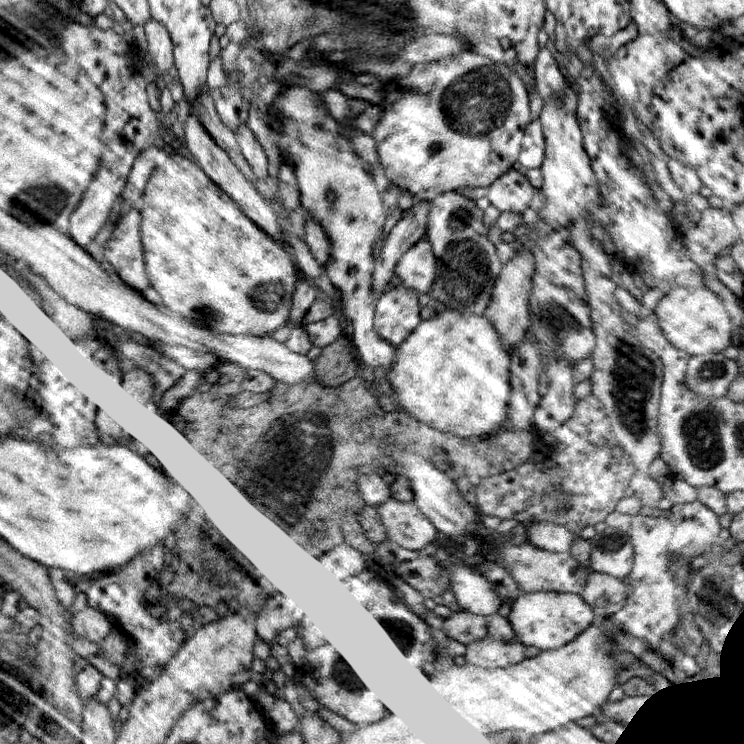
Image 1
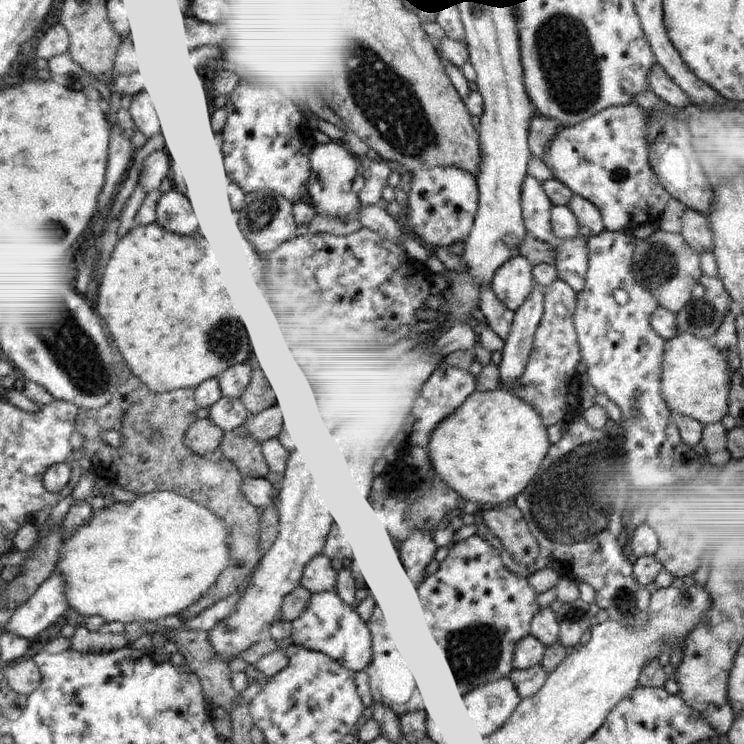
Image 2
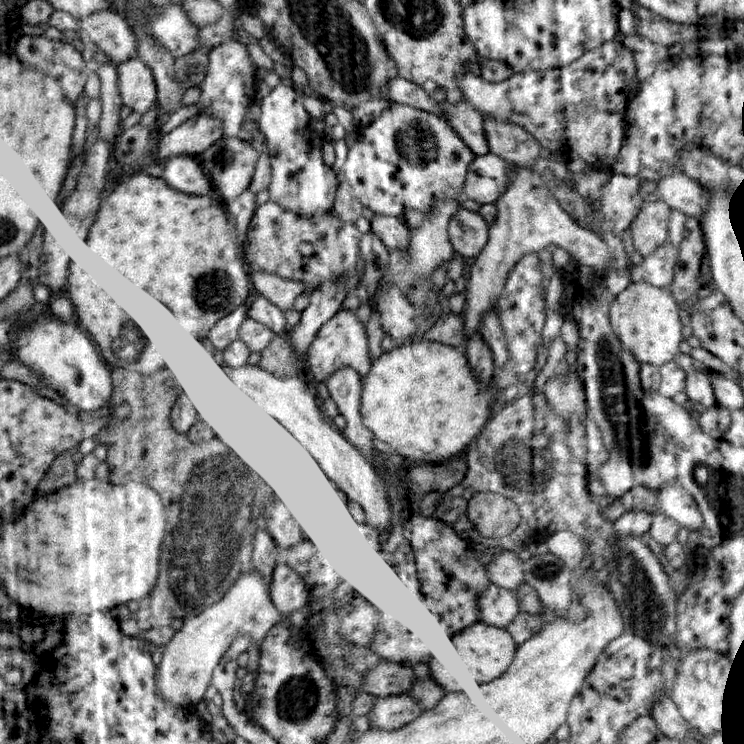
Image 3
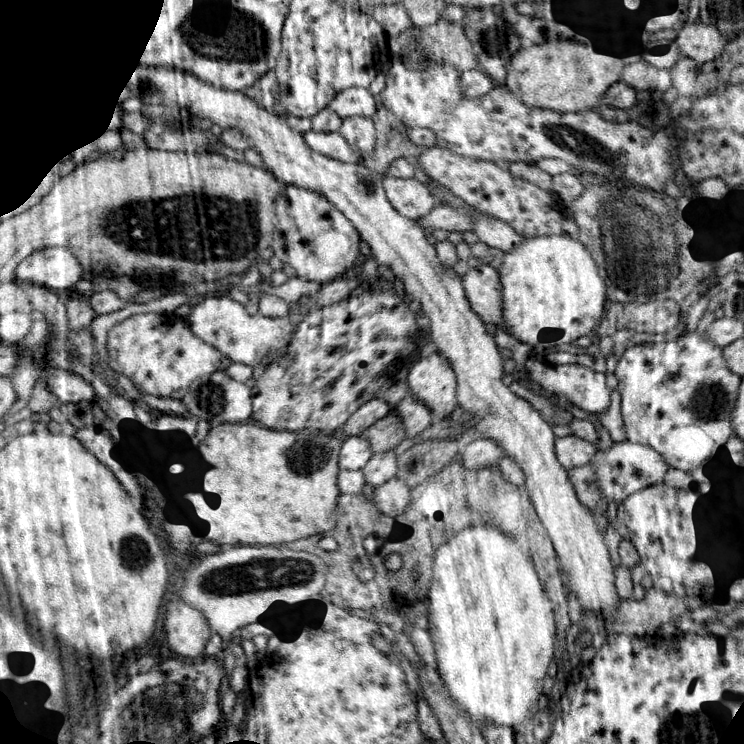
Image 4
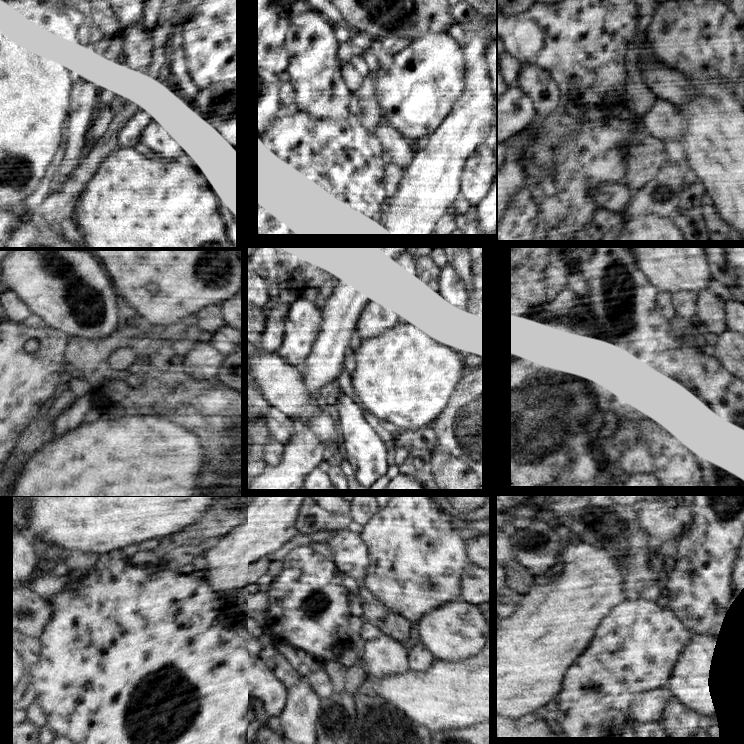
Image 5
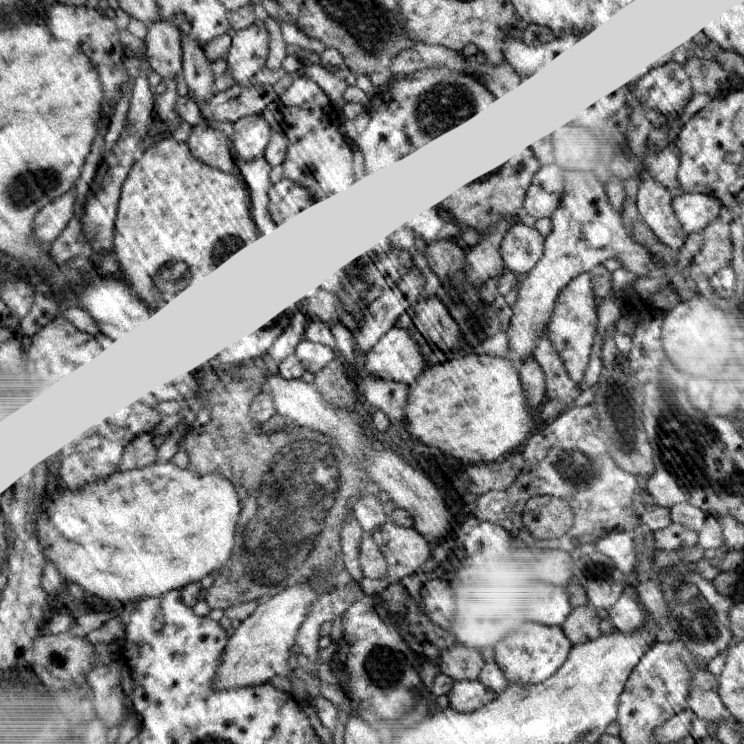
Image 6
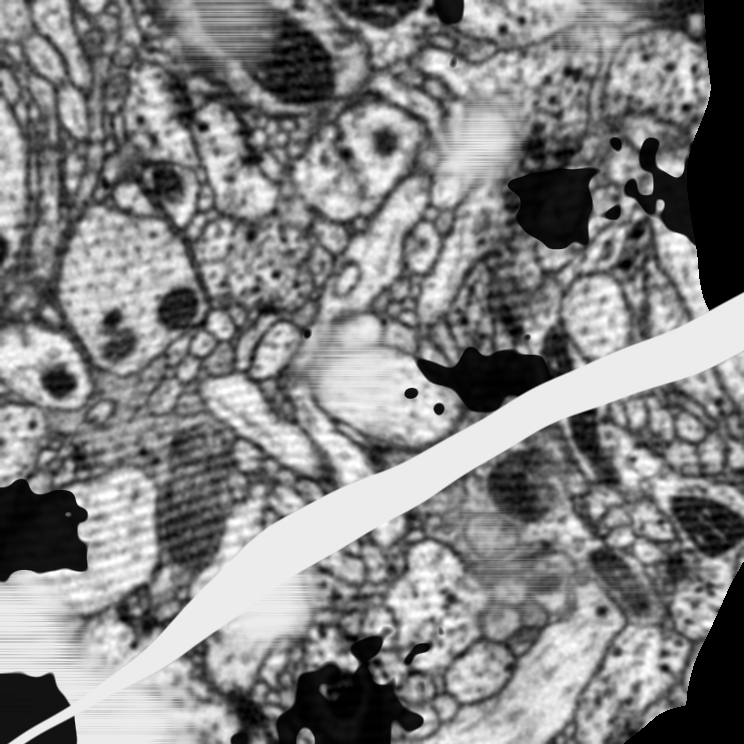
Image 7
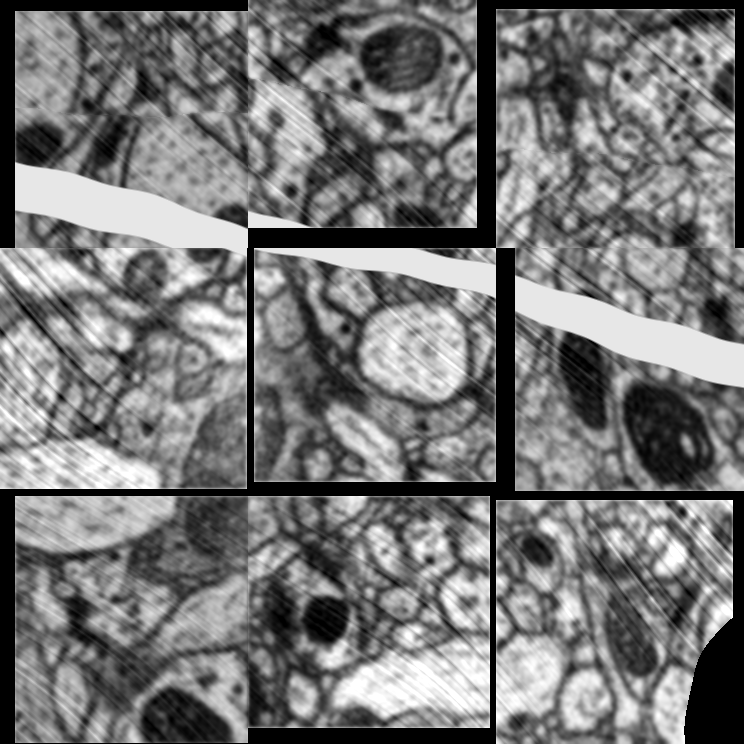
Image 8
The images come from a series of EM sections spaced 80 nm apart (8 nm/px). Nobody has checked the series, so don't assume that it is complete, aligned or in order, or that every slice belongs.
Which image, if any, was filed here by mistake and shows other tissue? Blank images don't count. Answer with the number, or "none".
none

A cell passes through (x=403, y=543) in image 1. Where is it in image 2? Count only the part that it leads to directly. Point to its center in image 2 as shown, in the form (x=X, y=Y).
(x=319, y=577)

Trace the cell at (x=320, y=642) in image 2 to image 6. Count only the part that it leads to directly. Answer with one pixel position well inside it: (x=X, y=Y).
(x=437, y=596)

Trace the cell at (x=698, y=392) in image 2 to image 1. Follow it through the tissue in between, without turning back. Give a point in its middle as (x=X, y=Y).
(x=695, y=321)

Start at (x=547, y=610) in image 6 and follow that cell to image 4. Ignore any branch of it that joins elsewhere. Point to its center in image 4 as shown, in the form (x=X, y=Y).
(x=740, y=353)

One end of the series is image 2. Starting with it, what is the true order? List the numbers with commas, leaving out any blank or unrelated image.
2, 4, 5, 7, 3, 6, 8, 1

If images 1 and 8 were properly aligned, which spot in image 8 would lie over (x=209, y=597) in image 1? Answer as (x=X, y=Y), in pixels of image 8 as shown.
(x=198, y=571)

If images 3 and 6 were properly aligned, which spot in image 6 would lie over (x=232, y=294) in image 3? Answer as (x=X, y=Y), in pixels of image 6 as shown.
(x=290, y=316)

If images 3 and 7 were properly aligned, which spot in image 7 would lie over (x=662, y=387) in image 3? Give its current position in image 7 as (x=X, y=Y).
(x=629, y=427)

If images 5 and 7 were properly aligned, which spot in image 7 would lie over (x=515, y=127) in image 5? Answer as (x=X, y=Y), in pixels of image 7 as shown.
(x=470, y=190)

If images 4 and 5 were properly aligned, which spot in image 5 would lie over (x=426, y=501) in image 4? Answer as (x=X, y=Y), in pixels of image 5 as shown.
(x=212, y=395)

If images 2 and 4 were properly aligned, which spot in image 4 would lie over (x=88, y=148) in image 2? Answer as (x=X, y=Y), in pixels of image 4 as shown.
(x=73, y=458)

